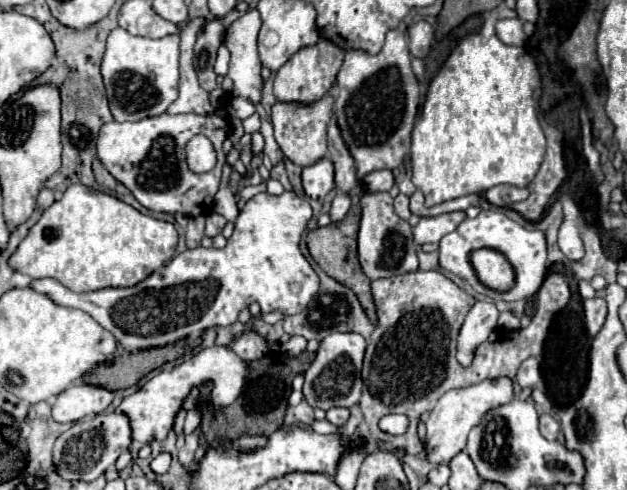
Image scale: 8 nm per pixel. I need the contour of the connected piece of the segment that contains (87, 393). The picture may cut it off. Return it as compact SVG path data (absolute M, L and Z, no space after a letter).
M75 381L57 395L57 403L53 405L53 419L59 423L69 423L79 421L91 413L103 413L111 399L113 391L89 385L85 381Z

